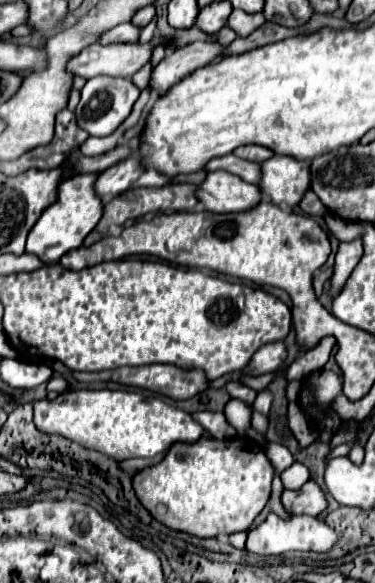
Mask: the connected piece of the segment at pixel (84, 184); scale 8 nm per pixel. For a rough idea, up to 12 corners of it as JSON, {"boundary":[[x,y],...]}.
{"boundary":[[96,174],[58,186],[26,252],[44,264],[82,246],[104,206]]}

